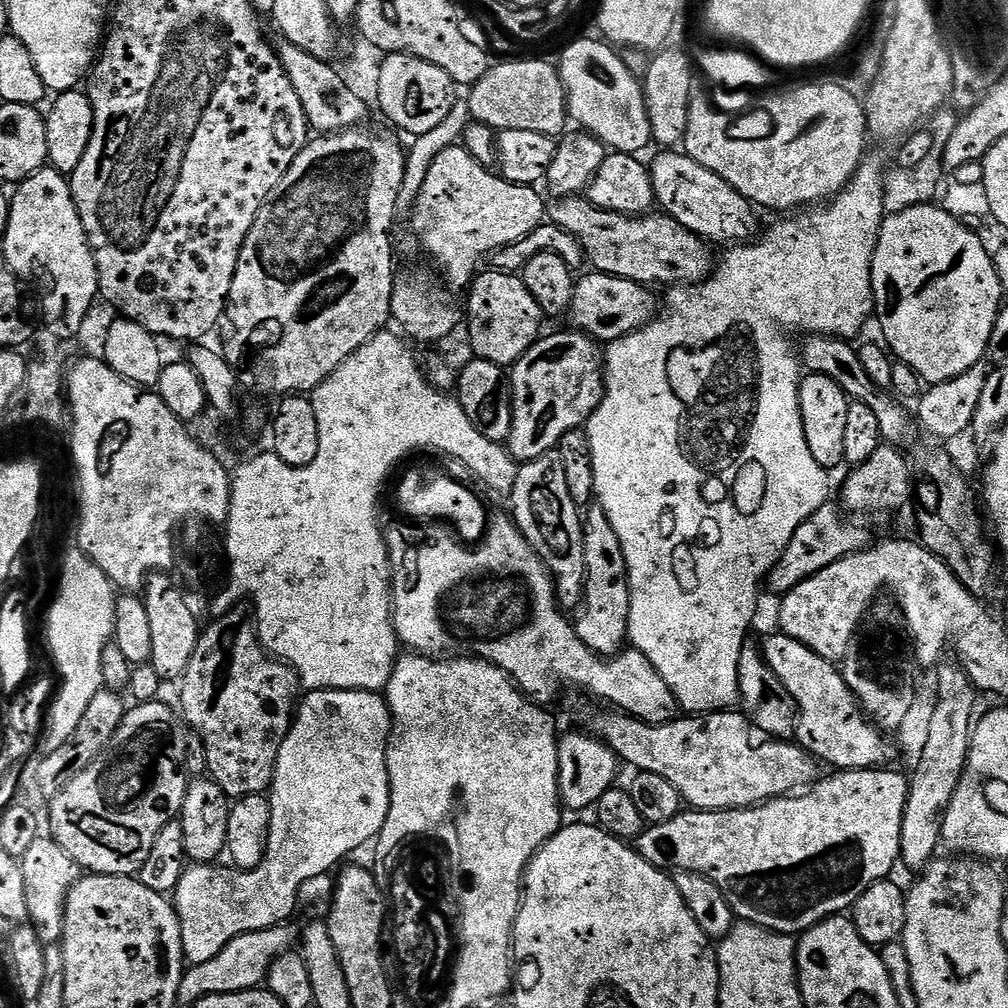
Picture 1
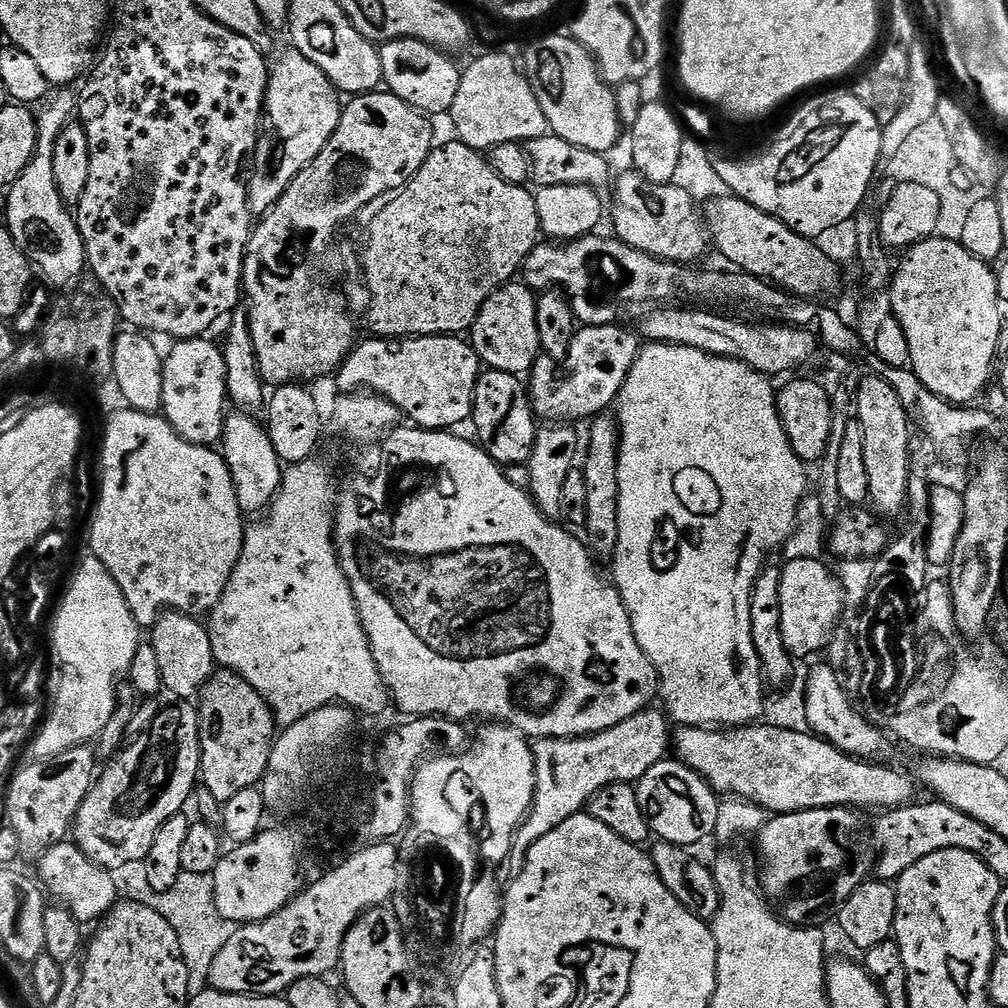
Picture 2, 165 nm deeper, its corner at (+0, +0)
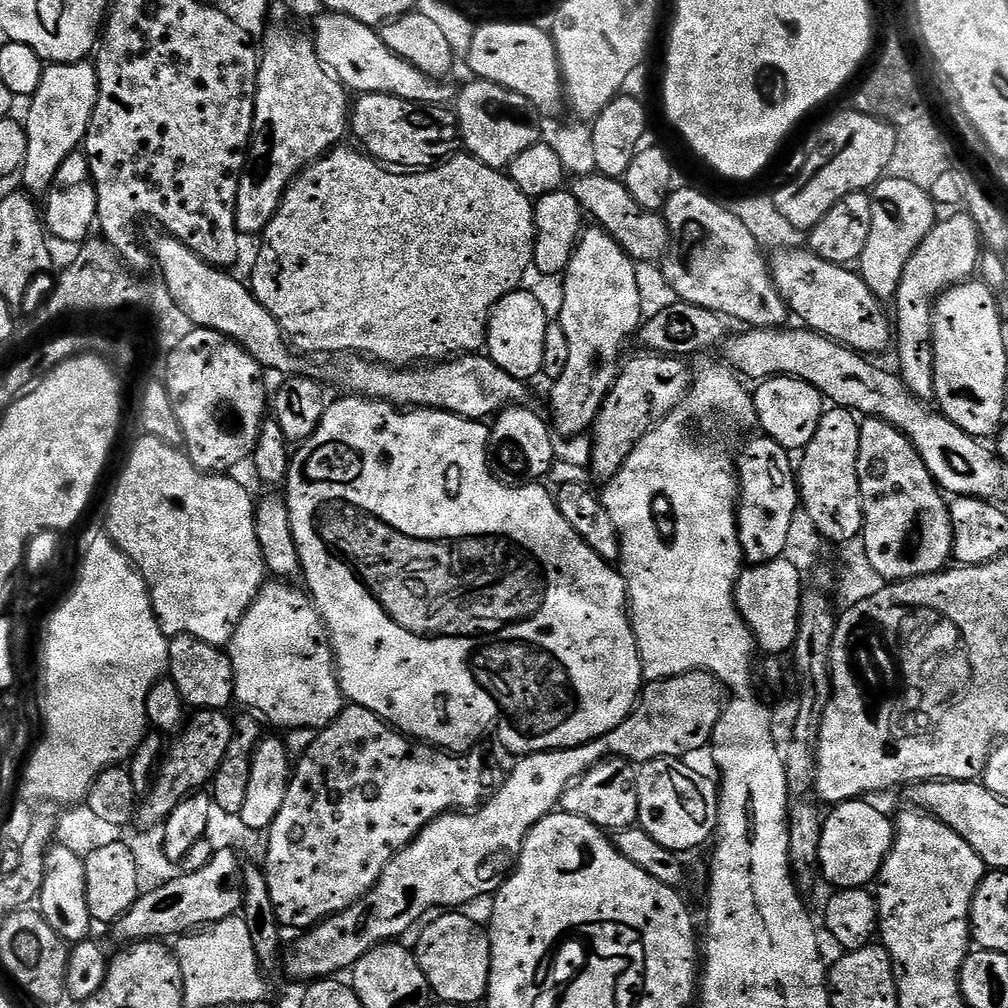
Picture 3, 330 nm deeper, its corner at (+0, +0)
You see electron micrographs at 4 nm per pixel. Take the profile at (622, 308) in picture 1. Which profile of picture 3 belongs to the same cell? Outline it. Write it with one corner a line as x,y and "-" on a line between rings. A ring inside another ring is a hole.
788,326
749,327
740,331
744,332
727,341
727,363
741,377
749,376
752,382
759,382
769,376
793,376
810,382
810,386
824,395
825,401
837,408
851,408
861,417
890,422
912,441
937,484
953,497
979,496
981,500
991,501
1003,490
1001,457
991,447
988,449
983,439
966,434
957,424
945,418
943,412
919,400
895,371
887,372
871,364
867,355
803,326
796,326
793,332

